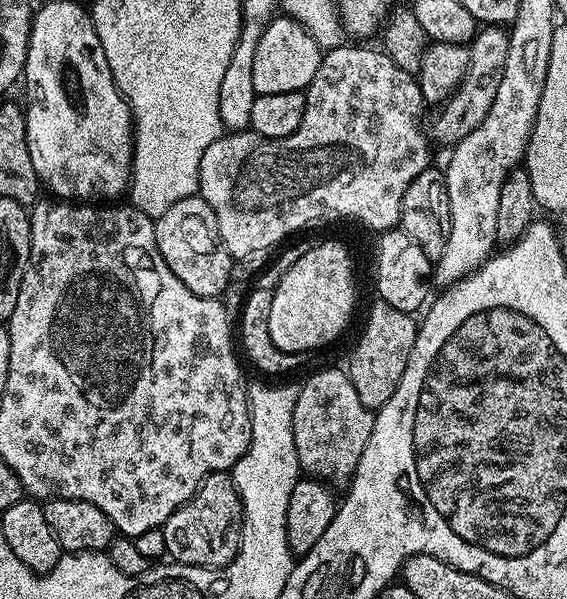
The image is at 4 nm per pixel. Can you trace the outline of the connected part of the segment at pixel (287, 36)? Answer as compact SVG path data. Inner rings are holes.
M274 17L271 25L267 25L267 33L259 37L259 45L255 45L255 61L253 62L253 85L258 95L267 93L304 92L315 77L315 69L319 69L323 49L303 29L299 21L288 17Z

